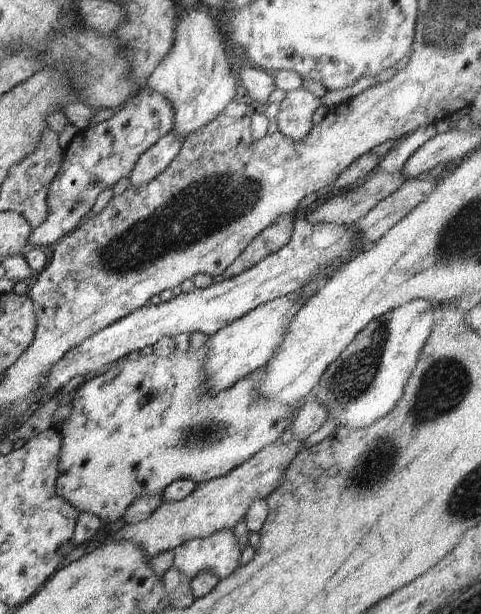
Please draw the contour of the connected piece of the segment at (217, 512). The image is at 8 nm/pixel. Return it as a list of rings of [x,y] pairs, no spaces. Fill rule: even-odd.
[[[291,439],[284,444],[270,444],[254,454],[247,462],[226,475],[197,483],[191,494],[175,502],[163,501],[145,522],[125,525],[112,534],[109,541],[125,539],[135,541],[149,558],[165,550],[175,550],[180,544],[193,539],[209,538],[219,531],[233,530],[239,521],[246,517],[249,507],[266,498],[280,485],[287,467],[303,448],[303,440]]]

